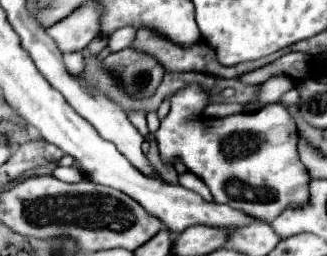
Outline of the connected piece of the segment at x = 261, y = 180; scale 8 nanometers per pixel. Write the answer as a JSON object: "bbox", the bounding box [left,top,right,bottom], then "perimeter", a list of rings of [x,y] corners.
{"bbox":[153,85,311,223],"perimeter":[[[187,85],[171,99],[171,111],[161,121],[159,131],[153,135],[161,149],[163,161],[173,163],[175,159],[181,159],[187,171],[203,179],[213,195],[213,201],[247,211],[265,223],[271,223],[279,213],[293,205],[303,207],[309,201],[311,175],[299,159],[299,133],[291,113],[281,103],[271,103],[253,113],[237,113],[235,117],[225,119],[207,119],[203,117],[203,111],[208,104],[207,93],[199,85]]]}

